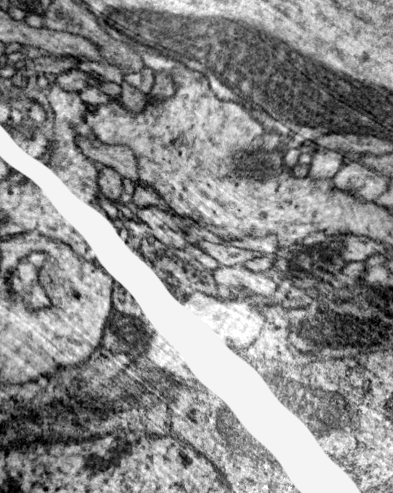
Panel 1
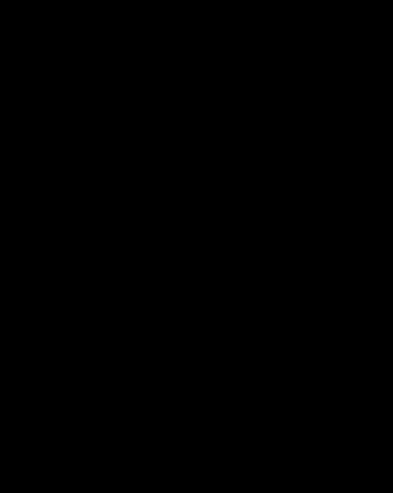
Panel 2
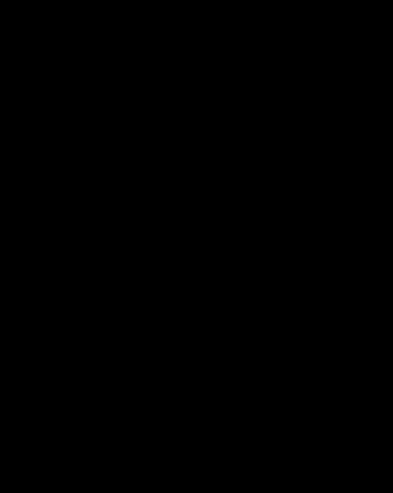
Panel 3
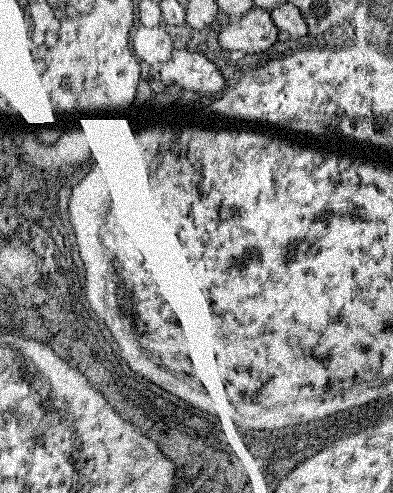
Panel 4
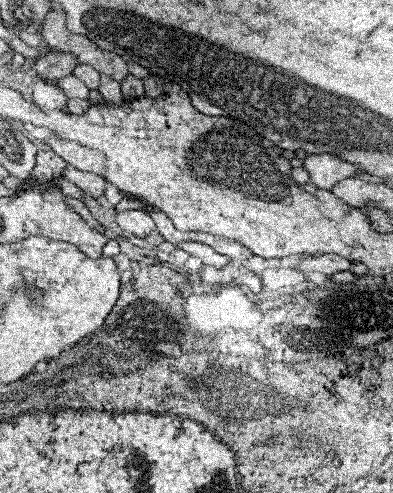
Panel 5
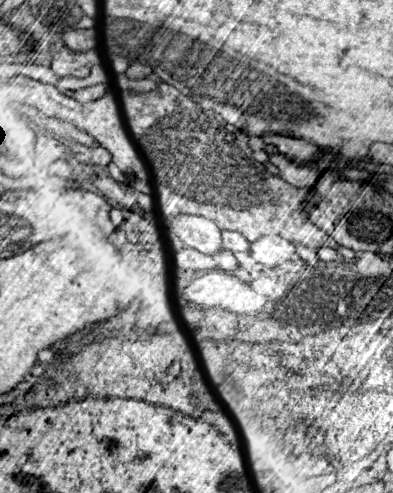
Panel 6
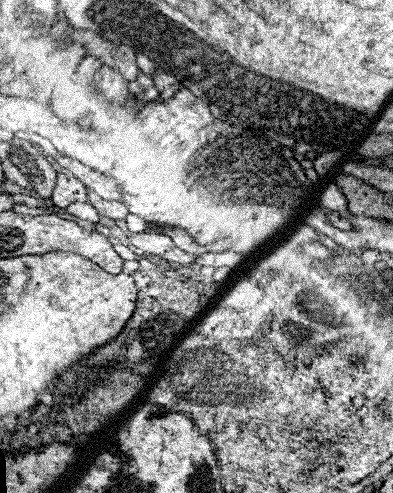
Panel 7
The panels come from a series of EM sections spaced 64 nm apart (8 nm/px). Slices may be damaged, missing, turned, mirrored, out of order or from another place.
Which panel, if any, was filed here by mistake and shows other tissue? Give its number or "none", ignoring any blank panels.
4

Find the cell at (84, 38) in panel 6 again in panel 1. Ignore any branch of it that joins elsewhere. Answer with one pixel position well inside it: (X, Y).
(44, 65)

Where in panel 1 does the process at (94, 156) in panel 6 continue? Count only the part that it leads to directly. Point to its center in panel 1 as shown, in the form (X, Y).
(110, 183)

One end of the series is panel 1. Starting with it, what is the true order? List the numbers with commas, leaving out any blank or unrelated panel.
1, 5, 7, 6

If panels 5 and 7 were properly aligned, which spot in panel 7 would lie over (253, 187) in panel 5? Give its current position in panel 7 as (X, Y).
(269, 191)

